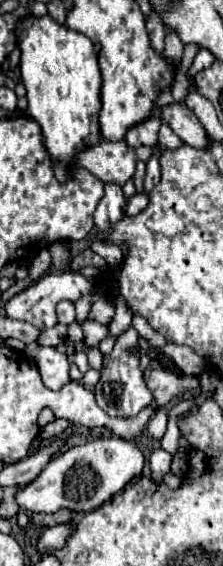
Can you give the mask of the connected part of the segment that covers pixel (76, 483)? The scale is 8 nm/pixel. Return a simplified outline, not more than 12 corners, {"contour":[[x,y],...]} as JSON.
{"contour":[[120,437],[54,457],[16,503],[90,513],[138,477],[144,455]]}

